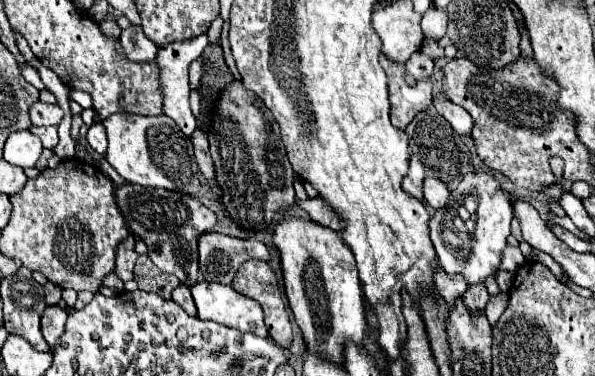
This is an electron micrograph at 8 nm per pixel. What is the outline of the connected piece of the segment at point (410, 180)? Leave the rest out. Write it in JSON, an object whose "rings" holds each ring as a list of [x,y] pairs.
{"rings":[[[411,155],[409,157],[409,171],[403,177],[403,189],[421,201],[423,199],[423,179],[425,179],[423,161],[417,155]]]}

